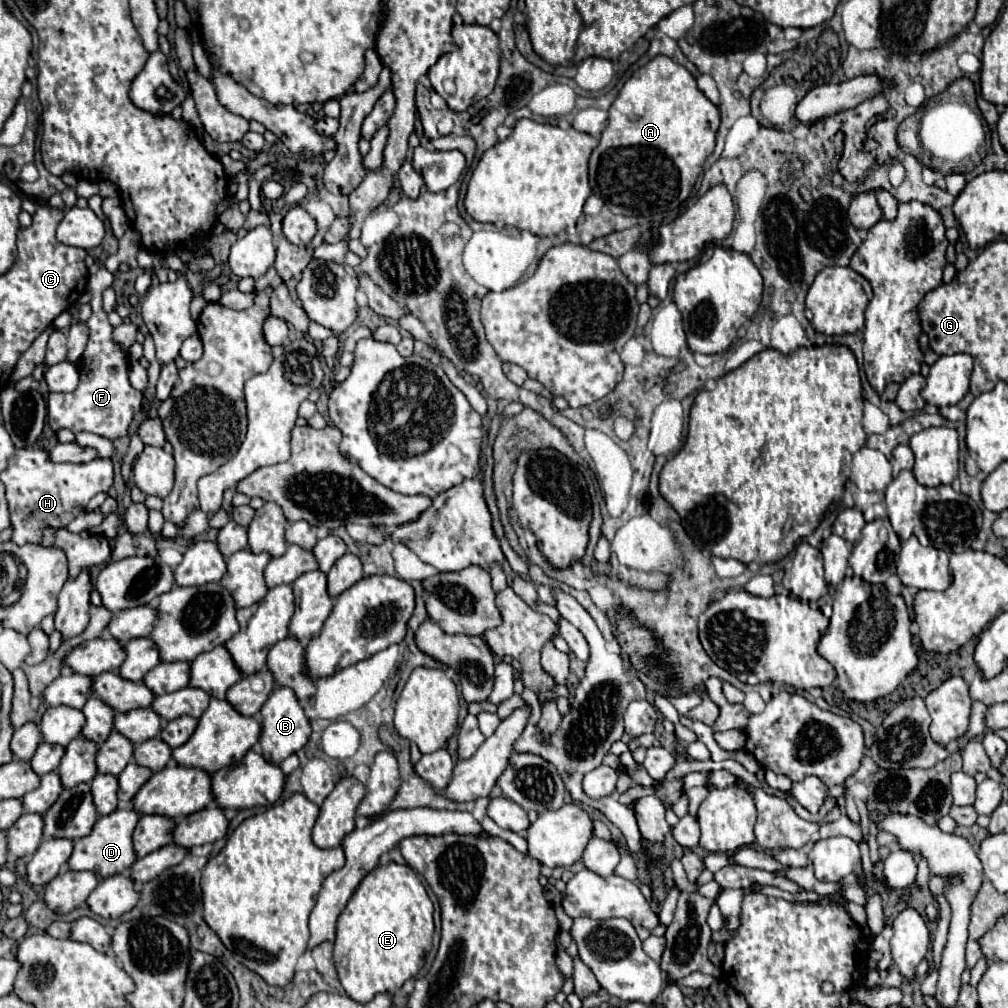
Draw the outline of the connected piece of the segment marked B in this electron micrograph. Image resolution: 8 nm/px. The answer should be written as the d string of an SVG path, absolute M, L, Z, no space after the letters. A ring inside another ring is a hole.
M277 687L265 701L261 715L263 715L263 723L261 723L263 729L259 743L263 747L263 757L275 765L287 759L291 753L301 751L311 737L311 723L303 707L299 705L299 699L295 699L295 693L289 687Z

